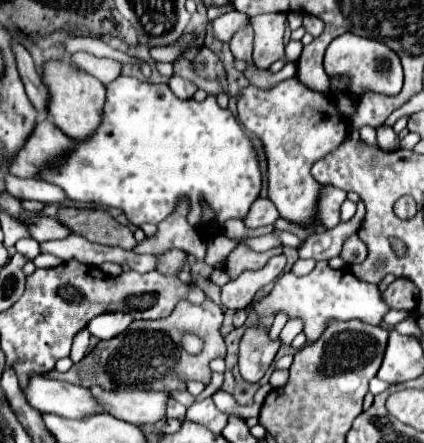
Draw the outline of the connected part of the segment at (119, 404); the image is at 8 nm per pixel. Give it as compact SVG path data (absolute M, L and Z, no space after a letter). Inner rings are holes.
M90 387L94 397L102 403L102 409L114 417L120 417L132 425L154 425L166 417L170 393L158 391L104 391L100 387Z

